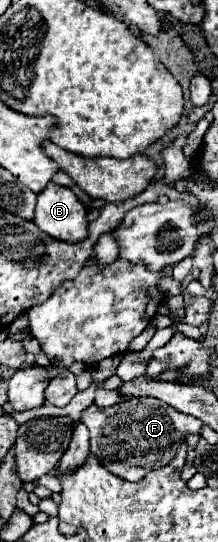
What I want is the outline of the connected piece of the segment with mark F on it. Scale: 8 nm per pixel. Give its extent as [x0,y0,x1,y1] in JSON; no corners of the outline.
[80,398,202,482]

